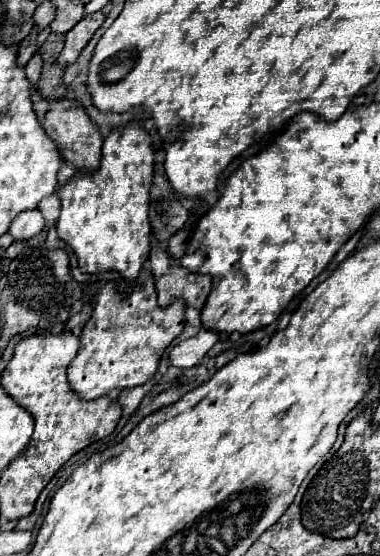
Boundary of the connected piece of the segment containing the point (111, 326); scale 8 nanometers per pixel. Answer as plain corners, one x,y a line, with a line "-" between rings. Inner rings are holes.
141,272
133,292
123,296
113,282
97,292
95,308
81,332
81,348
67,368
71,388
83,400
93,400
113,390
127,390
145,384
157,372
161,354
181,334
185,302
175,300
167,308
157,304
151,272

